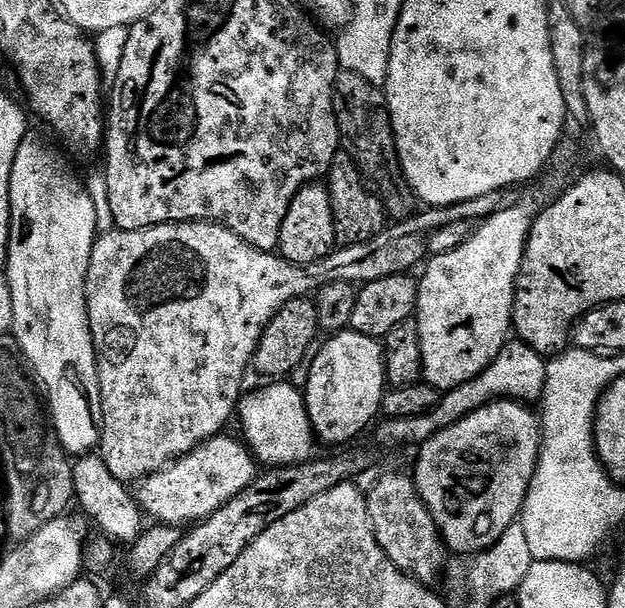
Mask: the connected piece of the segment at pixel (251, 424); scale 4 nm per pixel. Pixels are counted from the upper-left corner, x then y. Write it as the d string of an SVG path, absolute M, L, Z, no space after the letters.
M273 380L262 390L253 390L240 399L235 410L236 421L241 421L241 434L244 445L249 447L262 467L298 466L314 457L314 435L303 417L303 394L289 383L289 380Z

